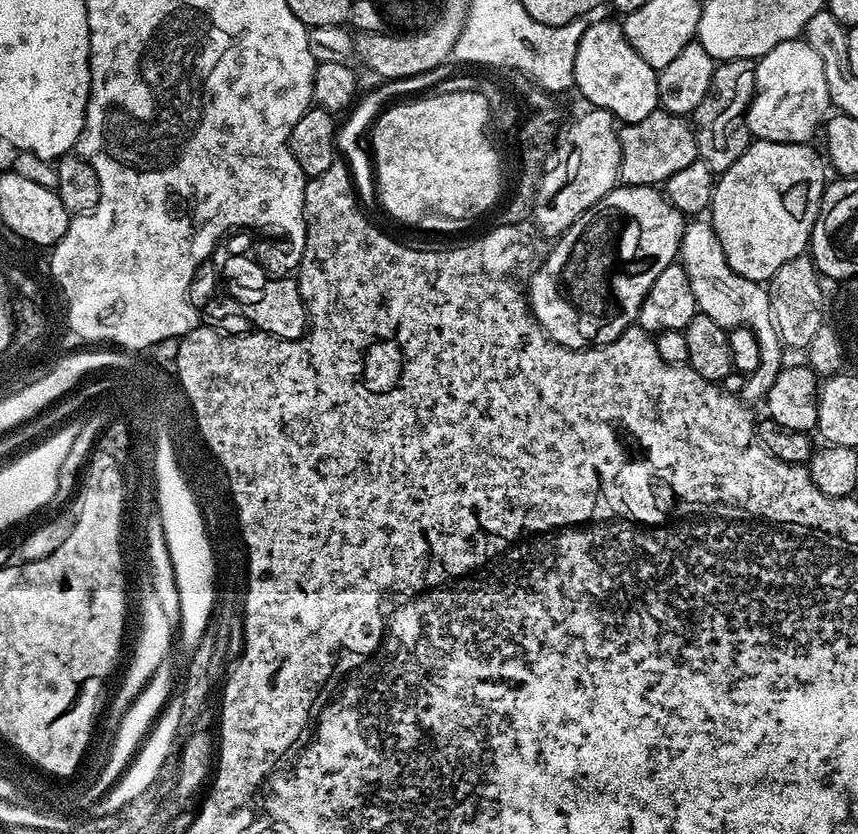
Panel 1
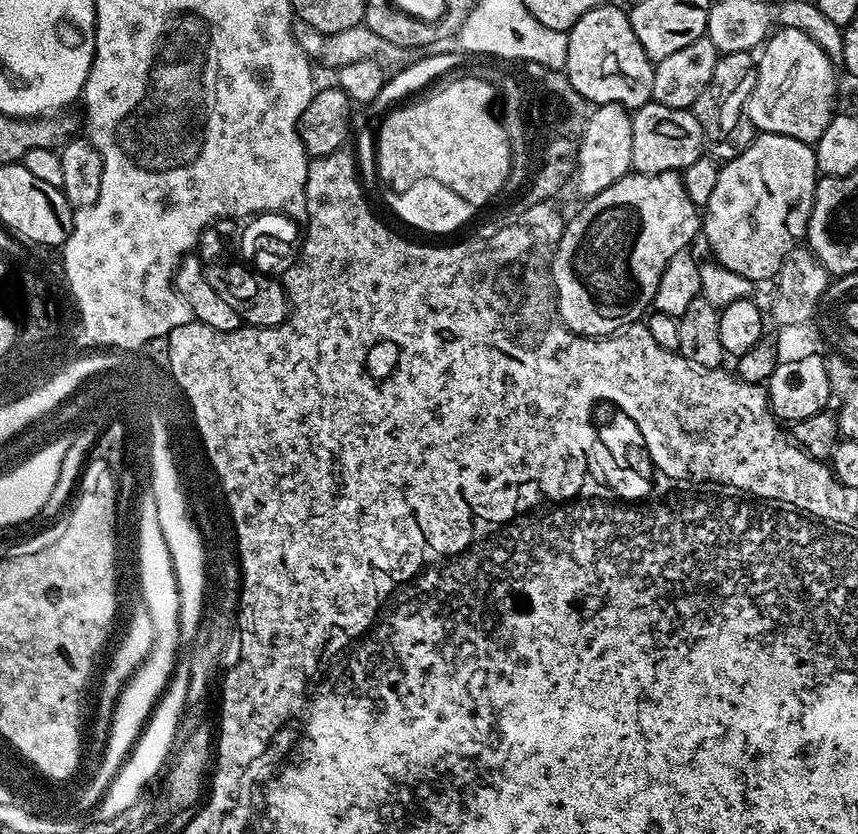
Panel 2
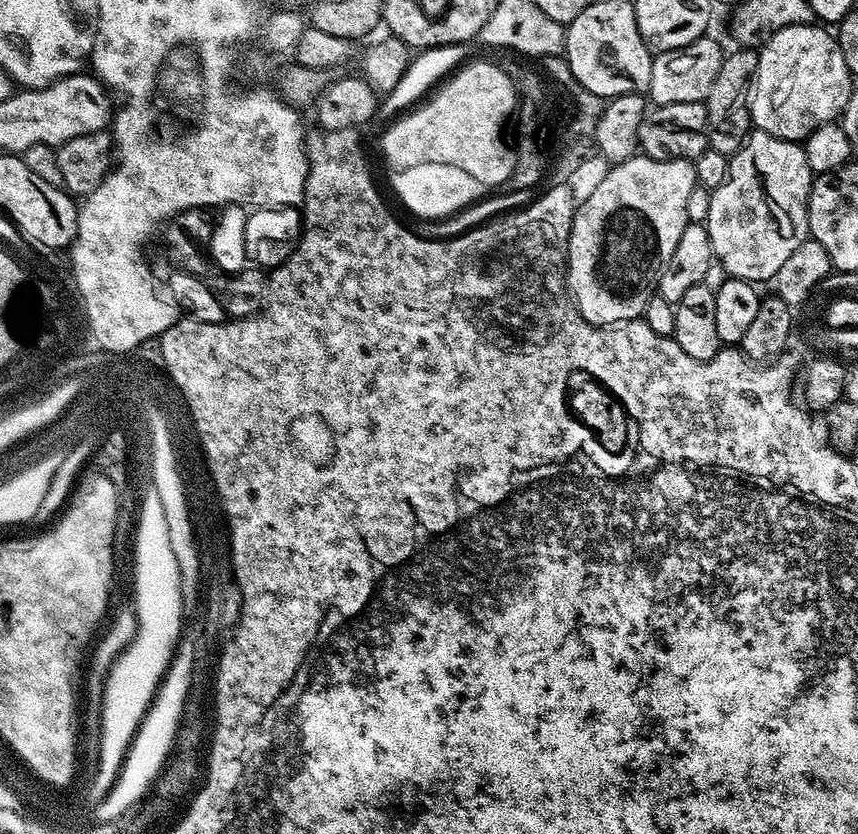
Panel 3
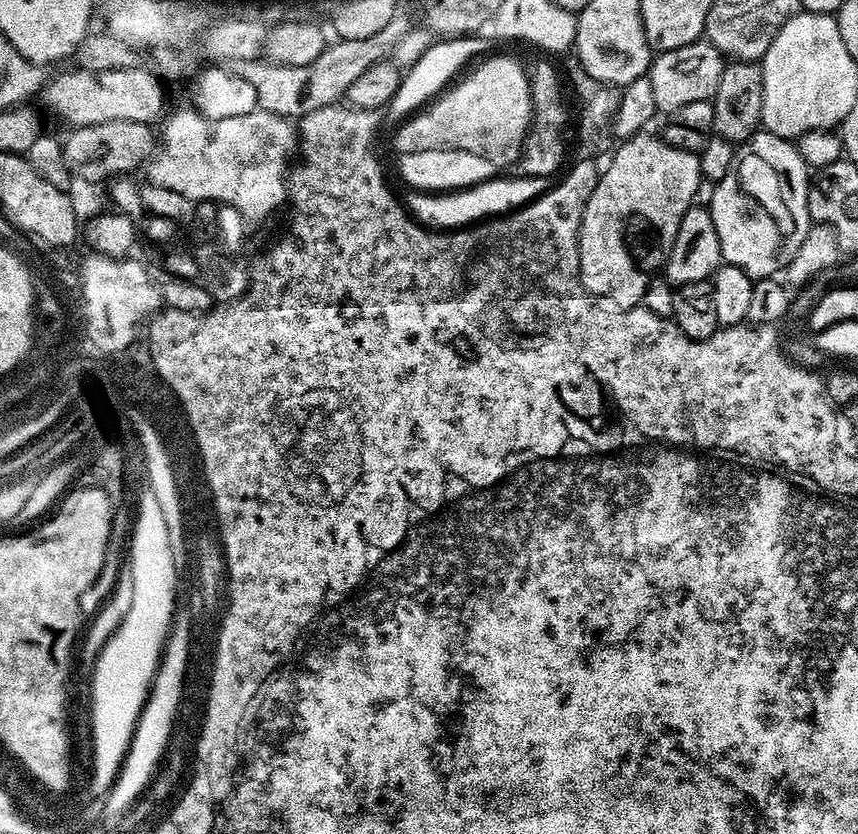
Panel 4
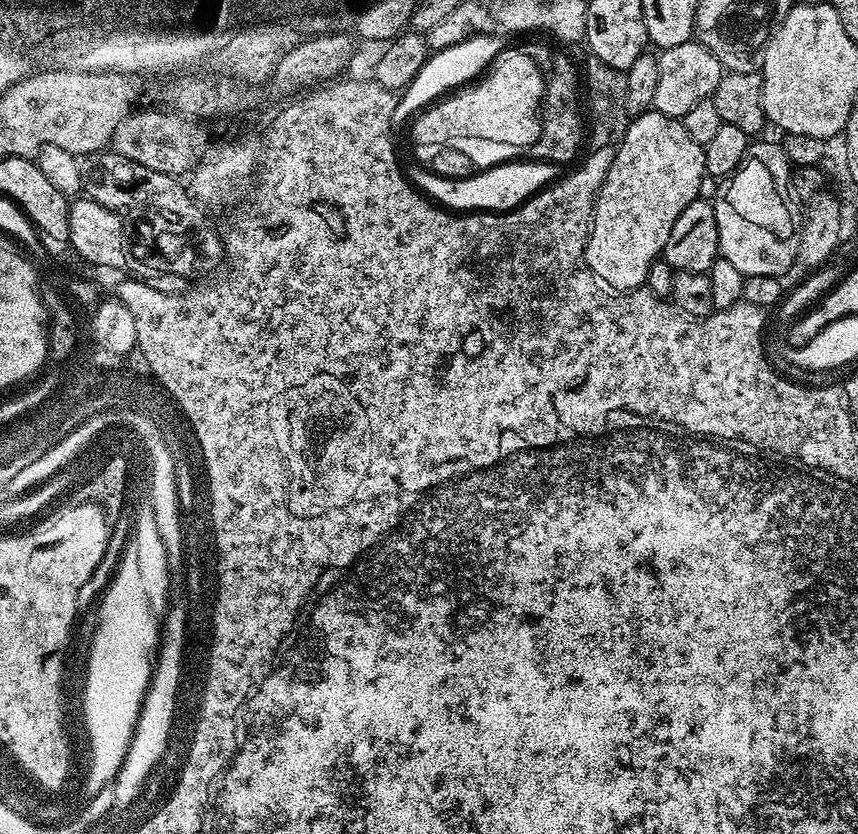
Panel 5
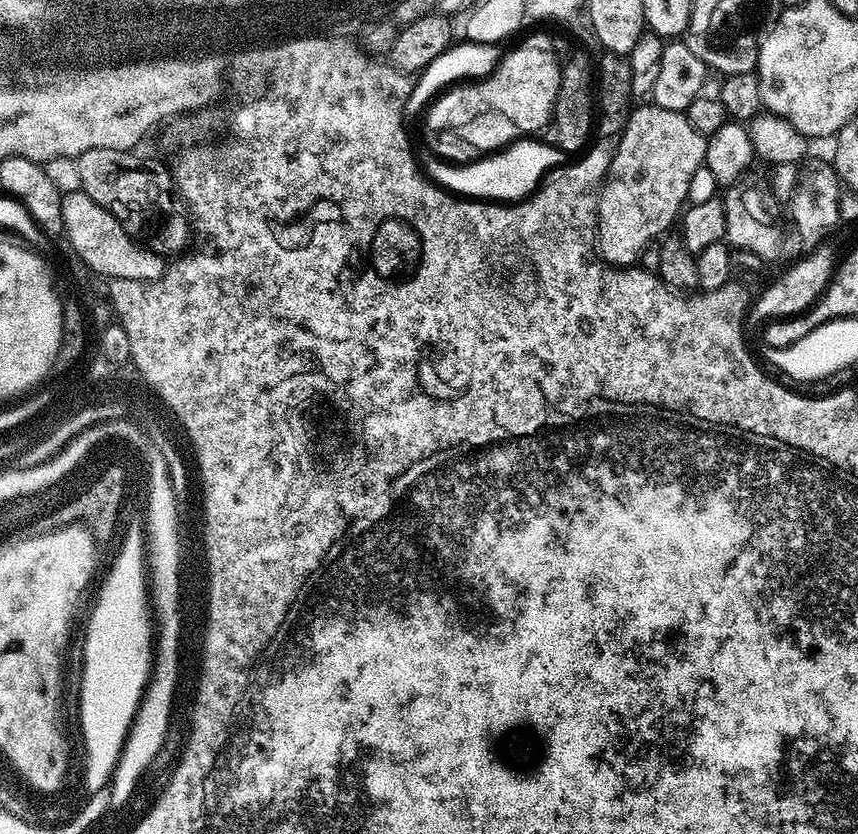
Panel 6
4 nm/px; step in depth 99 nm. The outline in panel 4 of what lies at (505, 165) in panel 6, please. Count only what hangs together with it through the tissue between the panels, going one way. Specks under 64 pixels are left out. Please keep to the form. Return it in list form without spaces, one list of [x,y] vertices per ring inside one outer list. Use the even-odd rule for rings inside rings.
[[[524,176],[492,177],[482,183],[473,184],[469,188],[452,189],[449,192],[426,193],[417,189],[409,189],[402,196],[402,203],[409,215],[417,223],[433,230],[455,230],[467,227],[493,215],[507,215],[525,204],[532,203],[551,187],[550,178],[530,178]]]

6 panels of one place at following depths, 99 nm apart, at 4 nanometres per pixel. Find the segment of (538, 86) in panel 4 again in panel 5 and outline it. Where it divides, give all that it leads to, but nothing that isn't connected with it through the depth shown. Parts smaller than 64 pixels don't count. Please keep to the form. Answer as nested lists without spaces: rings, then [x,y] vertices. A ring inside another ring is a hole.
[[[556,56],[553,58],[552,69],[547,69],[544,78],[544,99],[538,115],[540,136],[532,143],[531,159],[559,166],[566,166],[568,163],[571,165],[581,155],[580,143],[583,140],[585,143],[586,140],[586,120],[582,115],[582,76],[578,68],[572,65],[570,57]]]

